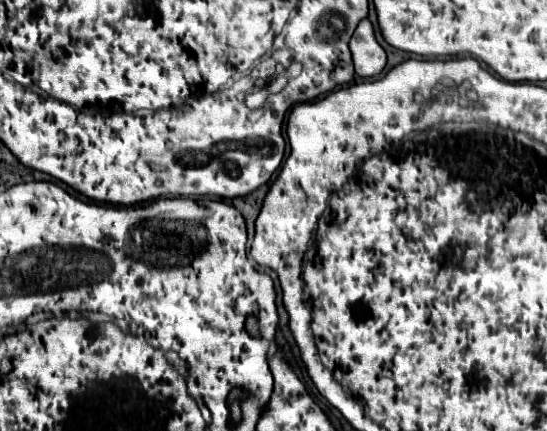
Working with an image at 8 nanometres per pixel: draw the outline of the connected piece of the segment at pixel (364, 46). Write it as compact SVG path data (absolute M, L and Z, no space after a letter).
M364 18L358 24L358 28L350 40L350 52L352 52L356 74L362 78L378 76L386 66L386 52L378 44L378 40L374 36L374 28L368 18Z

